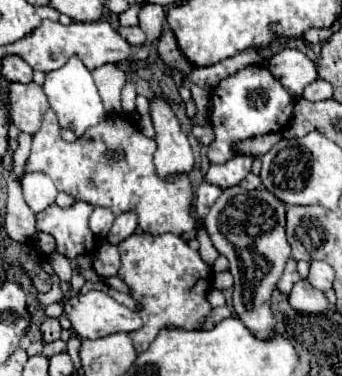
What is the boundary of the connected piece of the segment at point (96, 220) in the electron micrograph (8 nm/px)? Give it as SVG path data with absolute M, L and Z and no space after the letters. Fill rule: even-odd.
M96 208L90 216L90 228L98 238L106 238L114 222L114 214L108 208Z

